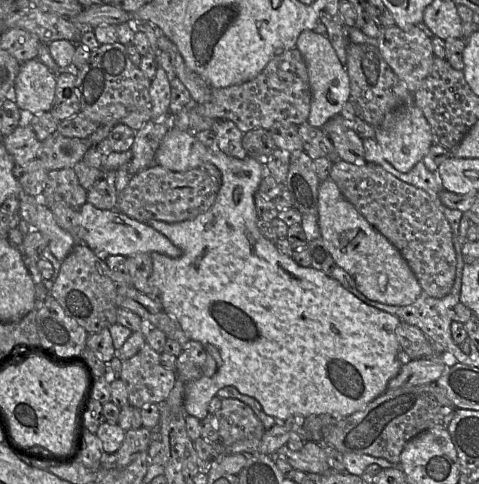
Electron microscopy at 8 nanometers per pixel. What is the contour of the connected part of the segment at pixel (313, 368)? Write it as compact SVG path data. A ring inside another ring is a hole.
M174 127L168 130L155 154L155 163L157 165L175 172L185 172L199 168L203 163L207 162L216 166L222 174L216 200L208 211L194 219L178 223L167 223L157 220L148 220L146 222L147 225L165 235L182 251L181 256L178 258L172 258L158 252L150 253L153 264L153 283L157 288L158 299L166 310L177 319L189 339L200 342L207 352L207 370L205 375L198 380L185 383L183 400L185 413L203 420L209 414L208 405L211 399L217 395L218 390L226 386L235 387L240 393L253 397L260 403L266 414L280 420L295 419L294 417L305 418L310 415L320 414L345 418L363 409L387 390L389 381L397 375L403 363L406 362L404 360L404 352L396 335L396 328L400 323L400 319L391 313L364 303L342 287L338 281L327 276L321 270L299 266L292 258L281 254L272 243L260 234L256 224L258 216L256 214L254 196L259 189L261 180L267 175L263 164L248 156L241 160L228 156L220 150L213 150L201 143L192 132L179 130Z

